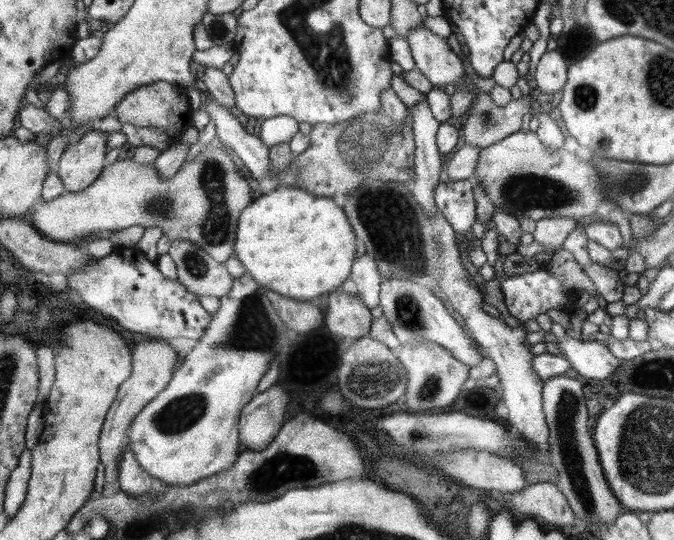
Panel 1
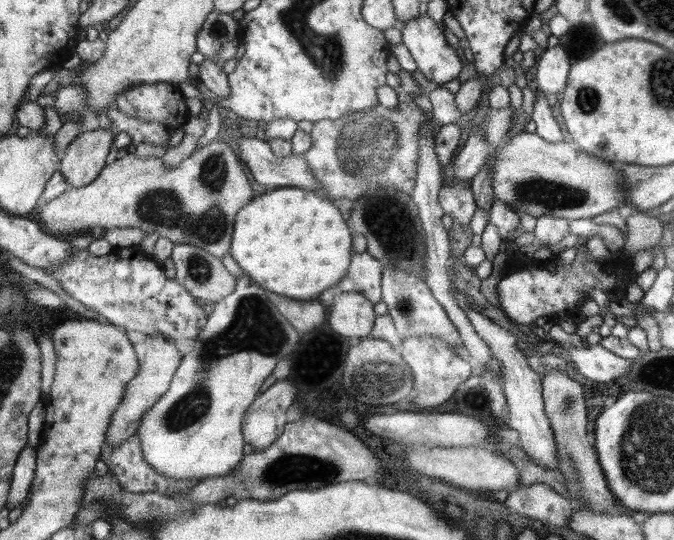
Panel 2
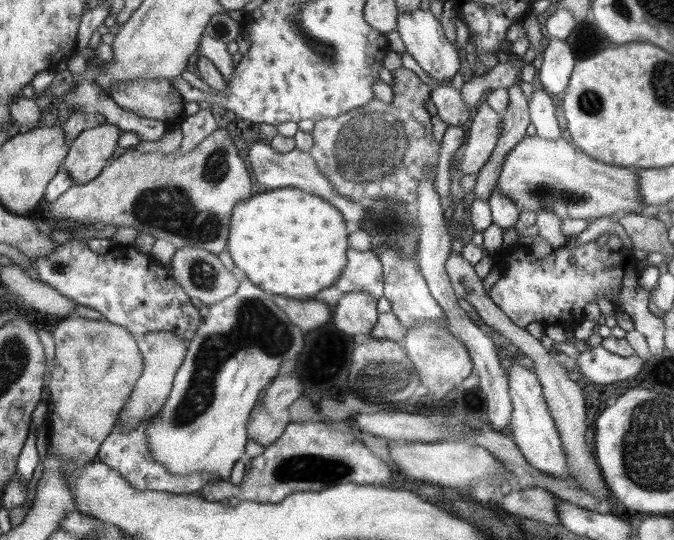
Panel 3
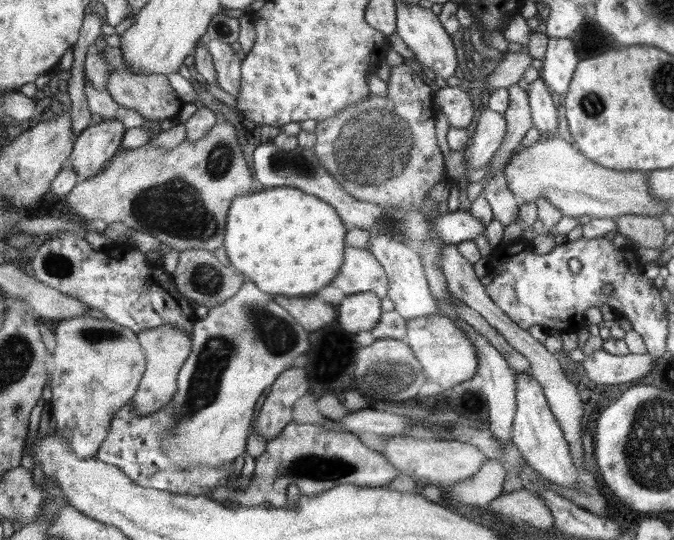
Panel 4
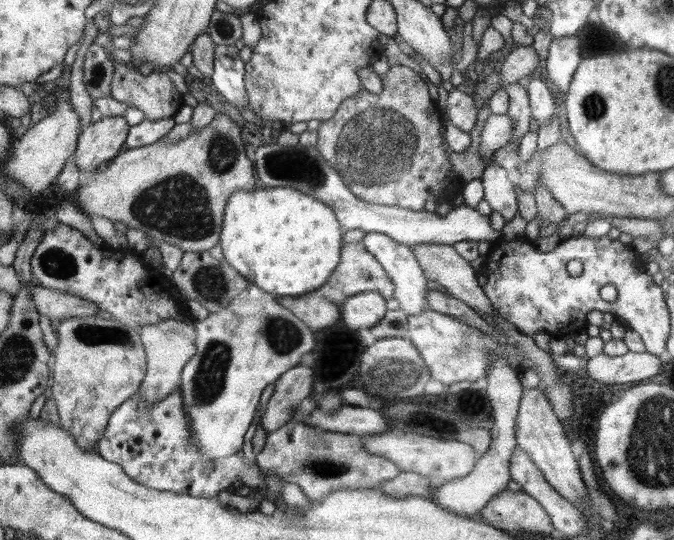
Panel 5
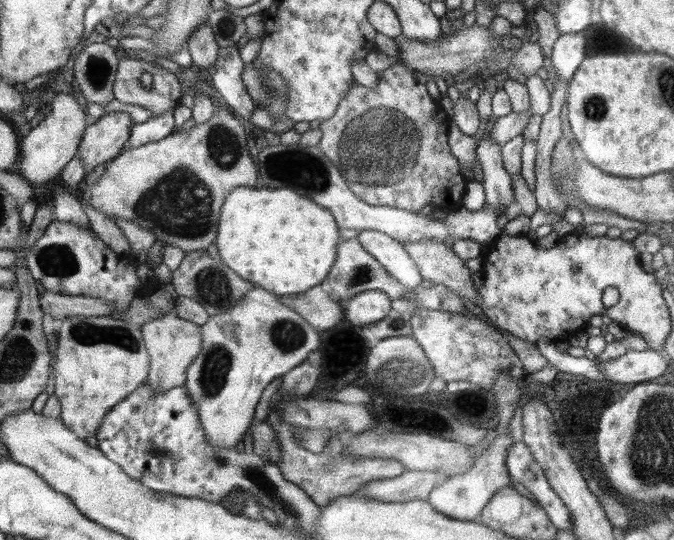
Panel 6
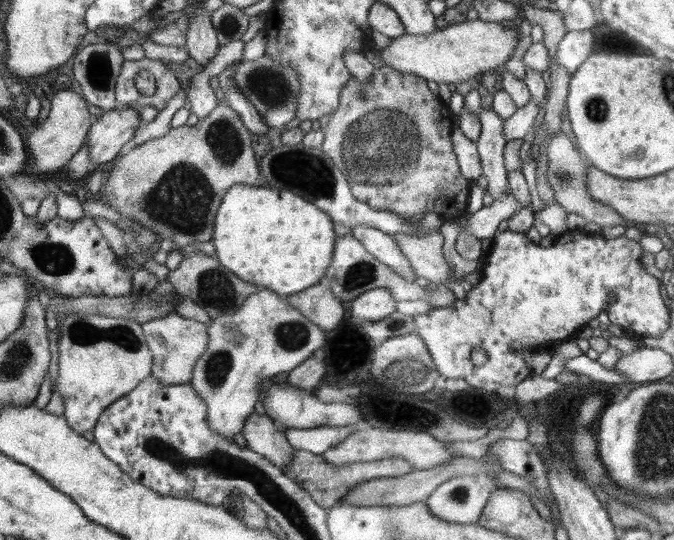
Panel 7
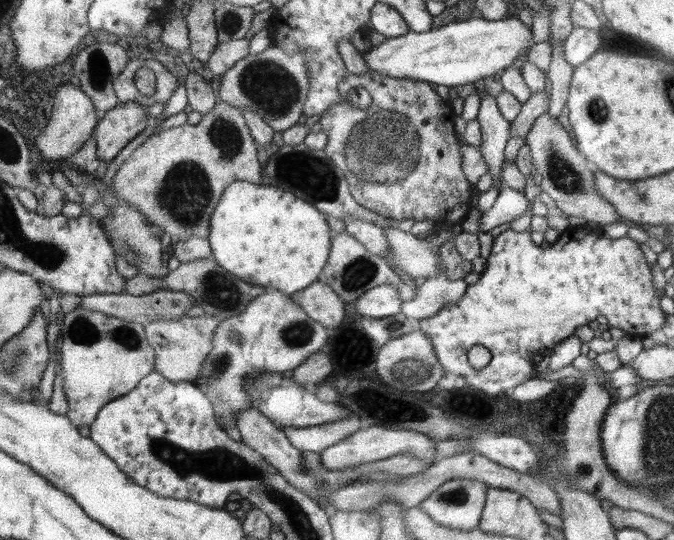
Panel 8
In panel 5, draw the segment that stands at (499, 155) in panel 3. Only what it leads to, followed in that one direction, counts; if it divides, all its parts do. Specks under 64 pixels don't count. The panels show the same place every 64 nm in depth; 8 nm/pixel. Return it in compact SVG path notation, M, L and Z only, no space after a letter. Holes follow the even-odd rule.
M518 83L504 86L503 89L509 96L507 114L517 125L512 129L512 137L510 137L510 140L521 140L527 132L530 132L528 126L532 113L528 91Z

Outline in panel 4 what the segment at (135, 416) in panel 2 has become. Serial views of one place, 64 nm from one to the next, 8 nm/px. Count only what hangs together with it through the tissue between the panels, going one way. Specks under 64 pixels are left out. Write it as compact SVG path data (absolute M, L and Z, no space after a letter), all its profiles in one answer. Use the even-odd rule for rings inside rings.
M162 324L158 328L148 328L137 333L140 347L145 355L145 371L136 394L131 398L134 414L152 414L171 402L176 393L176 381L180 367L191 352L192 334L178 330L178 326Z

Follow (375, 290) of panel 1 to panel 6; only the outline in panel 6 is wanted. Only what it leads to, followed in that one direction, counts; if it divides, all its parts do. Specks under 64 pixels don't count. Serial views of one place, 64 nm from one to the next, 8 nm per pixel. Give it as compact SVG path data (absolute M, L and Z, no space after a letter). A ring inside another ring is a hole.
M357 239L342 241L338 245L336 263L332 266L328 277L324 280L324 286L329 291L335 292L336 298L348 300L355 294L365 290L382 290L390 300L404 298L406 288L392 278L388 272L378 263L376 258L362 246Z

